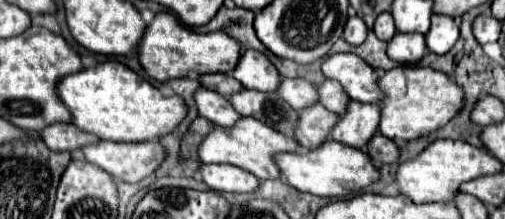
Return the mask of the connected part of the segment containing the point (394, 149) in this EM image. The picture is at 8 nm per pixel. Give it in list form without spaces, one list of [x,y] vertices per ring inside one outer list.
[[[376,133],[366,145],[366,155],[372,159],[374,165],[394,163],[398,159],[398,145],[392,143],[388,137]]]

